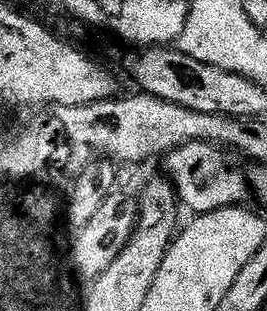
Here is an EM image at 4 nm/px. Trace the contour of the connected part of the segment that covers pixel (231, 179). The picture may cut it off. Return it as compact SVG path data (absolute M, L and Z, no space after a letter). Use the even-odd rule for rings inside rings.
M195 140L189 144L182 144L167 153L167 179L172 181L172 187L181 205L184 204L192 214L213 212L219 208L234 208L245 203L250 196L250 185L245 169L239 168L223 147L214 144L203 144Z

